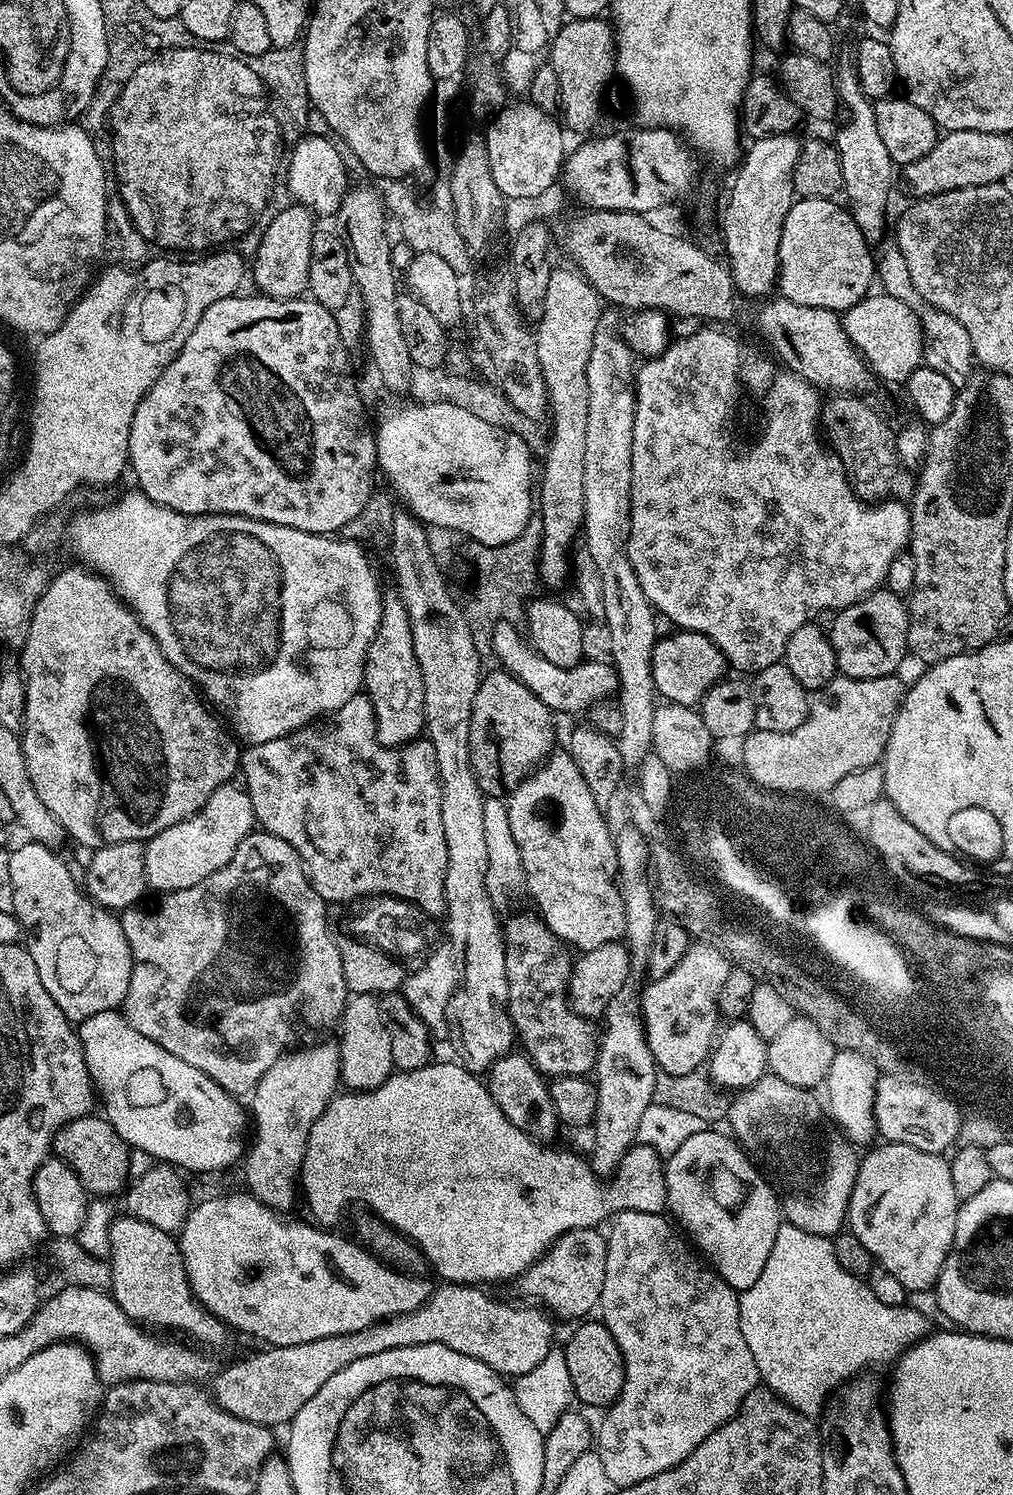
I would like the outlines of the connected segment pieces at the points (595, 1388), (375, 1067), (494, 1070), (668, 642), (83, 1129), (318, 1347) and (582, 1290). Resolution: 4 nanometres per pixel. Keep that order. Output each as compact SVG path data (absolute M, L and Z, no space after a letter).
M585 1319L573 1327L577 1328L573 1330L572 1337L568 1340L568 1345L563 1345L562 1351L566 1358L566 1370L570 1370L573 1397L579 1403L581 1400L582 1403L589 1404L592 1408L604 1410L611 1406L622 1394L622 1386L624 1385L624 1359L622 1358L622 1350L618 1350L618 1342L614 1342L614 1334L610 1334L608 1327L599 1319L592 1319Z
M373 994L349 995L344 1011L338 1017L340 1023L340 1079L345 1089L353 1092L369 1092L386 1082L394 1071L390 1054L391 1031L386 1027L386 1012L380 1009Z
M513 1050L507 1056L498 1058L498 1062L494 1062L486 1073L486 1083L498 1110L502 1110L502 1114L506 1114L506 1118L510 1118L510 1122L514 1122L514 1126L518 1126L523 1132L529 1132L541 1142L552 1142L556 1131L561 1131L562 1125L554 1110L545 1077L527 1055Z
M673 631L673 636L661 635L652 651L652 677L657 693L669 704L699 705L704 695L725 675L724 652L706 634Z
M89 1114L62 1126L52 1138L51 1151L55 1159L66 1162L78 1174L82 1186L93 1197L112 1198L115 1192L123 1193L129 1183L129 1146L103 1115Z
M444 1282L433 1287L430 1298L426 1298L426 1302L418 1310L410 1310L406 1314L398 1314L392 1316L388 1320L379 1320L374 1326L370 1326L366 1330L358 1330L354 1334L342 1334L341 1336L331 1336L330 1338L318 1338L314 1342L302 1342L298 1346L282 1346L281 1348L274 1348L271 1346L265 1347L265 1352L256 1352L253 1356L248 1356L245 1360L236 1360L229 1368L221 1367L219 1371L211 1377L210 1380L210 1395L221 1408L226 1409L230 1414L234 1414L243 1420L249 1420L255 1424L263 1424L265 1426L281 1426L287 1425L298 1414L298 1410L302 1410L302 1406L306 1406L306 1402L310 1402L310 1398L314 1398L314 1394L318 1394L318 1390L322 1390L322 1386L326 1386L326 1382L330 1382L330 1378L334 1378L334 1374L338 1374L338 1370L342 1370L346 1366L350 1366L350 1362L358 1362L358 1358L370 1358L370 1354L382 1354L386 1350L398 1350L406 1346L426 1346L427 1344L441 1344L450 1350L458 1350L458 1354L466 1354L466 1358L474 1358L478 1362L482 1362L486 1366L490 1366L490 1370L500 1373L505 1378L517 1378L526 1374L538 1363L542 1362L546 1354L552 1351L552 1336L554 1334L553 1319L549 1316L547 1311L541 1307L533 1306L528 1302L520 1302L524 1304L507 1304L504 1300L495 1300L492 1296L487 1296L483 1292L483 1287L473 1286L468 1282Z
M596 1228L570 1230L559 1236L540 1259L516 1277L515 1287L520 1287L524 1295L521 1297L543 1306L553 1317L579 1321L591 1313L588 1312L591 1308L593 1311L599 1305L602 1282L606 1282L607 1245L605 1233Z

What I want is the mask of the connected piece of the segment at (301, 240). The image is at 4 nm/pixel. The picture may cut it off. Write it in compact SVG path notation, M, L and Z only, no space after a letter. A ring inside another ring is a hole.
M292 202L286 210L282 210L262 236L255 256L251 257L252 280L256 283L255 291L272 300L298 300L308 292L310 278L310 258L312 257L312 239L318 227L317 217L303 204Z

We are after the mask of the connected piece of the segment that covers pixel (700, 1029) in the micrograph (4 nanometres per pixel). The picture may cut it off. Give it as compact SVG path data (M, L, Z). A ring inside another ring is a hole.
M696 942L689 947L681 961L665 977L651 981L644 996L639 997L640 1011L644 1014L644 1033L647 1044L654 1054L657 1067L672 1076L697 1071L709 1059L718 1032L716 1020L720 1016L720 995L722 986L726 986L726 978L730 971L730 960L715 943Z

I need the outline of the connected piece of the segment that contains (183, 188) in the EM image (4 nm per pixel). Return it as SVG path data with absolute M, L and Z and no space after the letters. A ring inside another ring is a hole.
M205 46L195 48L170 48L160 51L153 60L148 60L122 86L120 92L115 93L114 103L110 108L110 121L112 120L112 154L111 162L119 164L120 182L123 185L124 196L121 201L132 219L133 226L140 235L141 241L153 244L156 248L169 248L169 253L200 254L205 250L216 250L221 246L231 245L237 241L244 232L250 231L259 216L269 203L269 196L276 176L276 159L280 156L280 130L281 123L274 113L264 114L259 101L258 92L260 82L255 76L237 64L235 60L228 60L219 54L211 53Z

